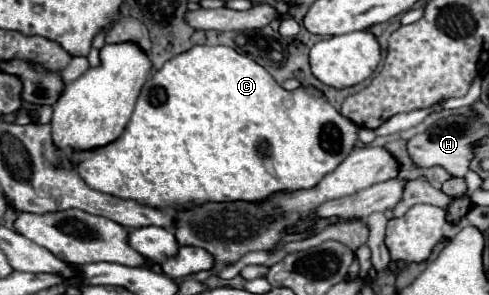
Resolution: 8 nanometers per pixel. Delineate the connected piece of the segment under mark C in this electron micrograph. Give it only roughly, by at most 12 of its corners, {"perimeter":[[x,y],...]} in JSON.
{"perimeter":[[195,45],[91,189],[157,209],[319,183],[359,127],[319,89]]}

